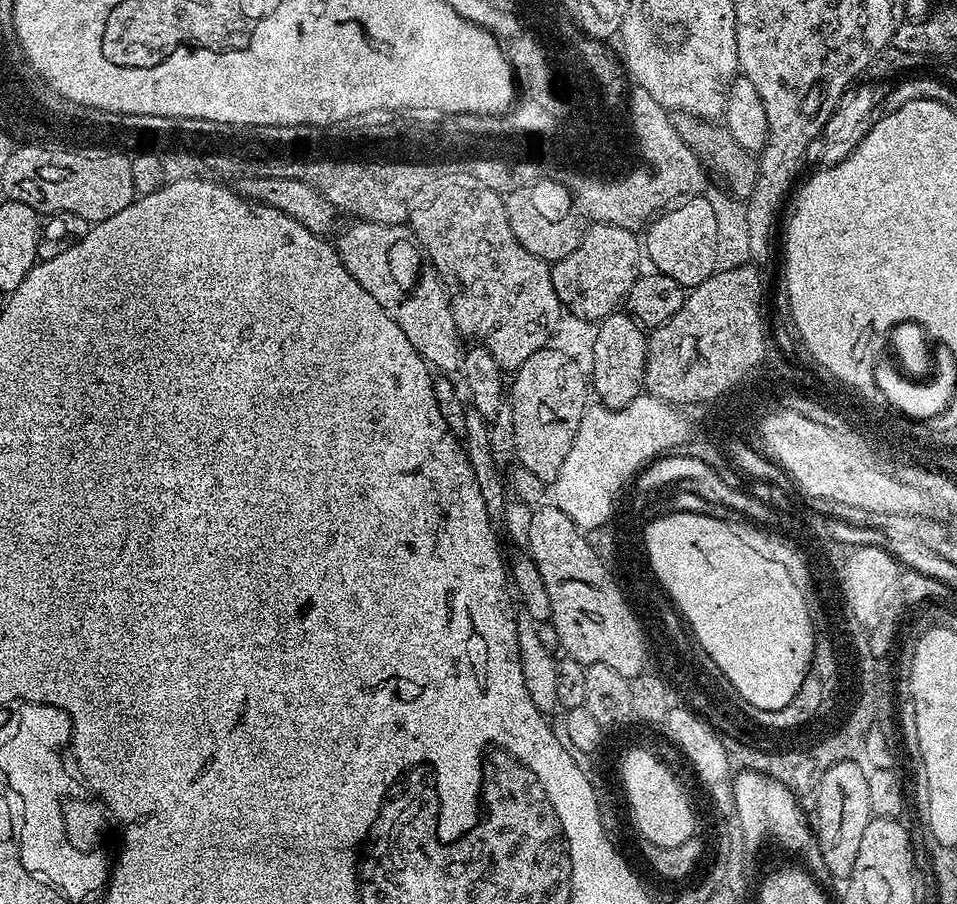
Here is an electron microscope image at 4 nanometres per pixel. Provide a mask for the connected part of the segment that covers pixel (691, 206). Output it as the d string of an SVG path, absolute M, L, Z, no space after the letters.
M695 195L660 212L647 225L646 256L652 259L655 271L674 278L686 290L691 290L716 271L717 219L711 199Z

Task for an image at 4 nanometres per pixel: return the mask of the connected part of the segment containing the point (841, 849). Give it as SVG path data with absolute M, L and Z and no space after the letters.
M855 760L842 761L830 766L822 775L821 784L814 797L817 849L821 851L831 879L836 882L847 881L854 870L854 858L858 858L858 842L862 842L862 834L874 818L870 810L869 791L866 790L868 772L859 766Z

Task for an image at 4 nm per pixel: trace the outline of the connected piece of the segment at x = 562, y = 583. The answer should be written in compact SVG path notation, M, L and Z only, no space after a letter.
M556 503L533 507L526 552L538 566L542 582L546 582L552 611L550 623L558 630L560 648L580 664L611 666L623 676L637 676L646 668L640 629L612 584L614 579L605 572L608 564L584 536L587 535Z

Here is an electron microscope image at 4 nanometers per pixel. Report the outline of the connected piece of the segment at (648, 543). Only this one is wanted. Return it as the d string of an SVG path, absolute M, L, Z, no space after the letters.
M689 510L670 513L667 516L657 516L655 519L649 519L645 524L642 535L648 565L656 582L660 584L665 595L671 600L682 617L683 623L690 629L691 635L696 635L695 643L700 644L706 653L714 658L723 679L728 680L729 686L741 696L744 704L749 704L756 710L782 710L798 694L798 690L807 676L808 668L811 666L812 652L815 649L816 634L807 610L807 601L800 600L803 592L799 590L798 586L793 585L792 580L788 580L788 576L784 576L784 572L780 572L777 564L768 564L768 560L760 560L760 556L756 556L756 552L748 552L748 548L744 548L744 544L740 544L740 540L736 540L736 536L732 536L732 532L728 532L729 528L720 528L720 518L715 515L703 516L700 512Z

